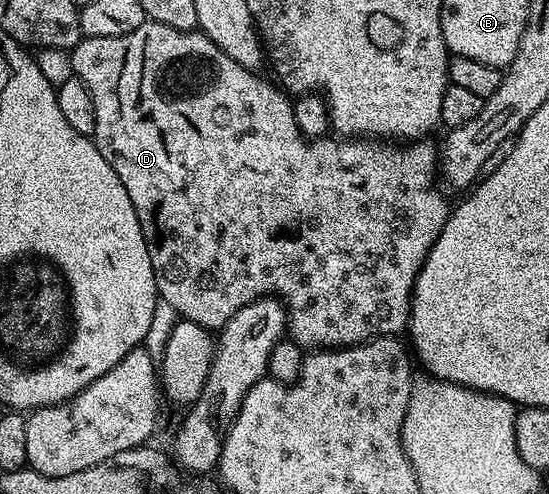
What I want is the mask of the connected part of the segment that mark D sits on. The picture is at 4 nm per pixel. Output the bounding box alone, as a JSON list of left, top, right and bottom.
[69,19,449,351]

